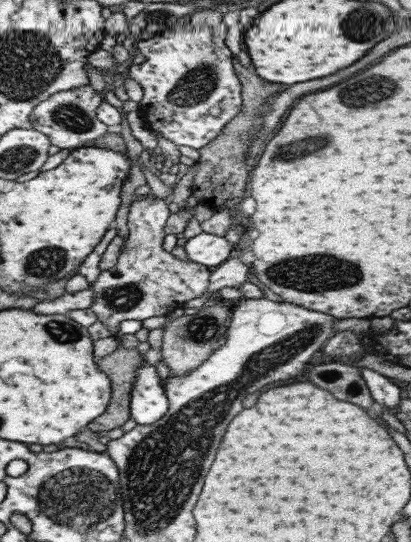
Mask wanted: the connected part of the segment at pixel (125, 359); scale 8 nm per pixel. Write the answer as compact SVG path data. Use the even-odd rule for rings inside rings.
M120 348L95 359L96 366L110 379L110 400L100 418L96 418L88 430L100 432L122 426L129 415L130 390L138 366L144 363L140 353L133 348Z

